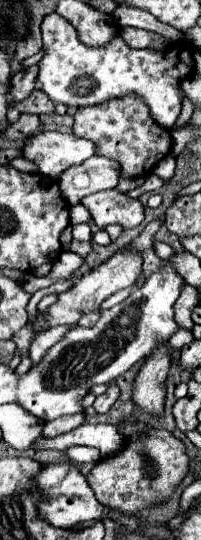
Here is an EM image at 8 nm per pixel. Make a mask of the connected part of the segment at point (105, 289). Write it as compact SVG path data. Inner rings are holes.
M121 248L117 250L107 262L97 266L93 272L85 274L81 280L77 280L67 292L59 294L57 302L47 310L45 316L39 316L35 326L41 330L43 326L59 326L59 324L77 324L79 318L87 312L95 312L103 300L107 300L111 294L129 288L137 282L137 278L143 274L143 254L139 250Z

